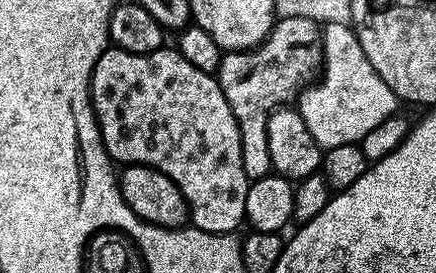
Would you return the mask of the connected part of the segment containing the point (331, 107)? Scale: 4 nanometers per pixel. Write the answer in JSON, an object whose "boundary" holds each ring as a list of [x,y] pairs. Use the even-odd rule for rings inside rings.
{"boundary":[[[330,21],[325,24],[325,75],[322,84],[320,81],[317,85],[311,86],[300,99],[304,125],[308,125],[308,133],[316,137],[323,149],[349,143],[361,144],[362,138],[372,133],[372,129],[376,129],[380,121],[399,110],[398,96],[392,89],[388,89],[380,73],[372,69],[368,57],[364,57],[364,49],[360,49],[358,36],[345,22]]]}

